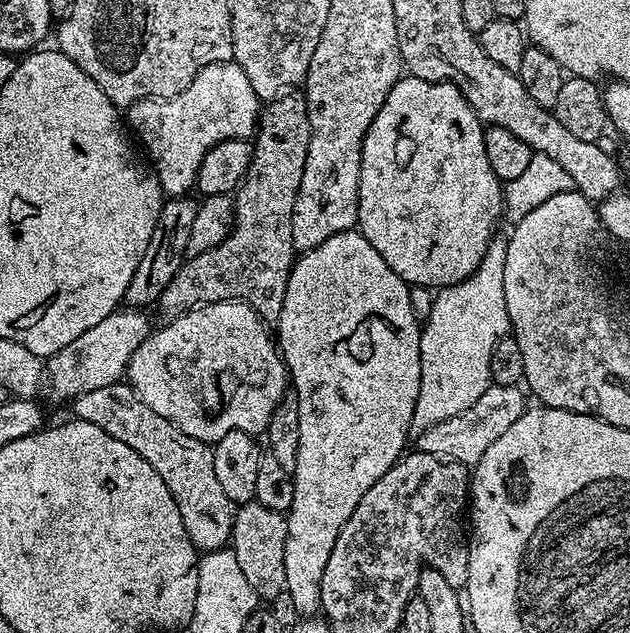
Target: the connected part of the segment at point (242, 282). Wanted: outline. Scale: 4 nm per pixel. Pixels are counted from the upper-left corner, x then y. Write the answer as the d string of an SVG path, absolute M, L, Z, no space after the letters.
M292 91L262 106L259 127L253 138L255 150L247 173L237 190L235 201L235 227L217 247L196 257L187 257L183 266L173 275L169 287L159 296L157 310L163 319L180 317L199 305L214 301L244 301L268 323L278 322L281 307L285 307L285 287L289 283L291 266L297 260L293 243L293 207L297 203L297 191L301 187L301 175L305 175L305 155L309 151L309 115L307 99L302 92Z

